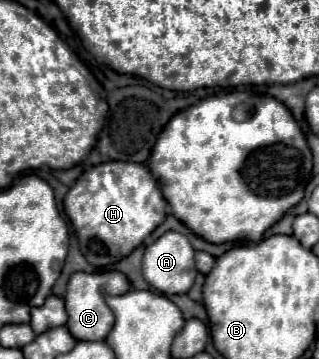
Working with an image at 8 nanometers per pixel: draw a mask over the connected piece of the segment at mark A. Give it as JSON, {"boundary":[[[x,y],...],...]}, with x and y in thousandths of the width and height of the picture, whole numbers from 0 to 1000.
{"boundary":[[[520,646],[489,674],[458,685],[451,724],[445,724],[445,763],[489,808],[502,808],[527,825],[589,813],[621,763],[614,741],[608,741],[608,691],[589,674],[589,663],[564,646]]]}

